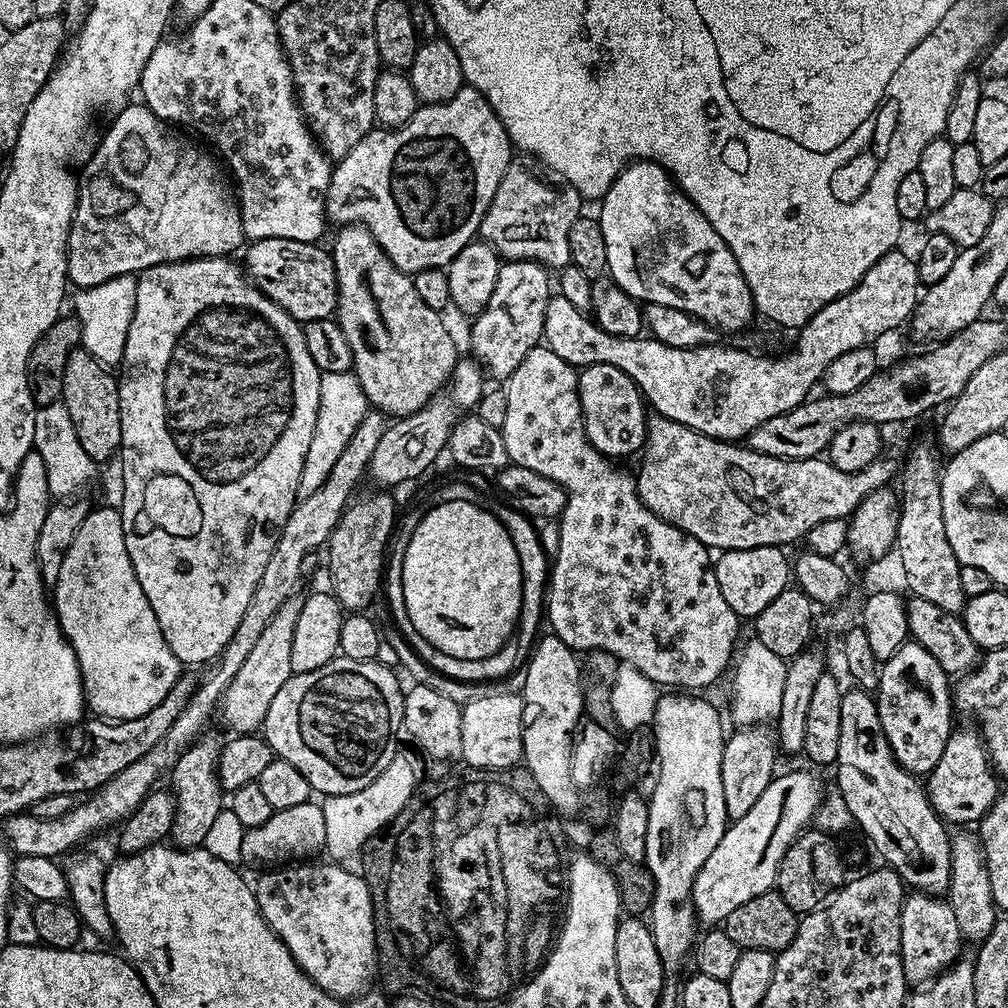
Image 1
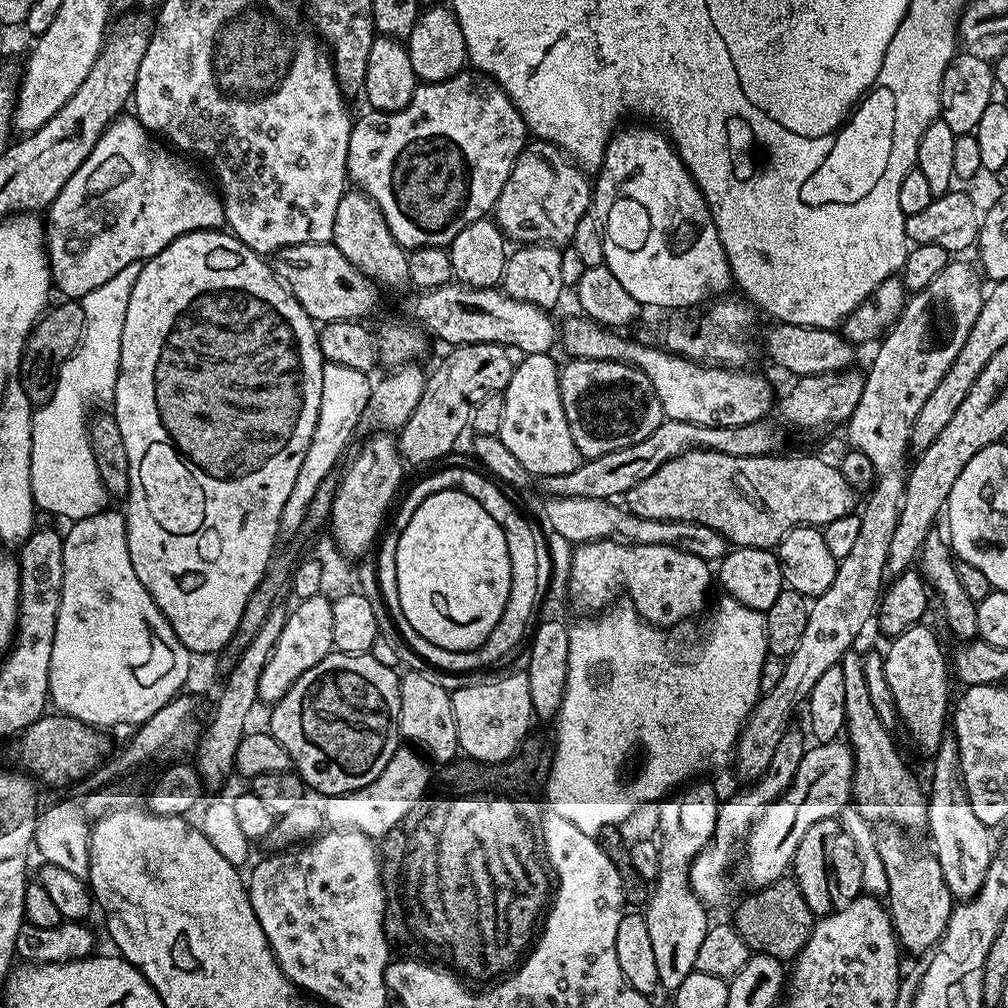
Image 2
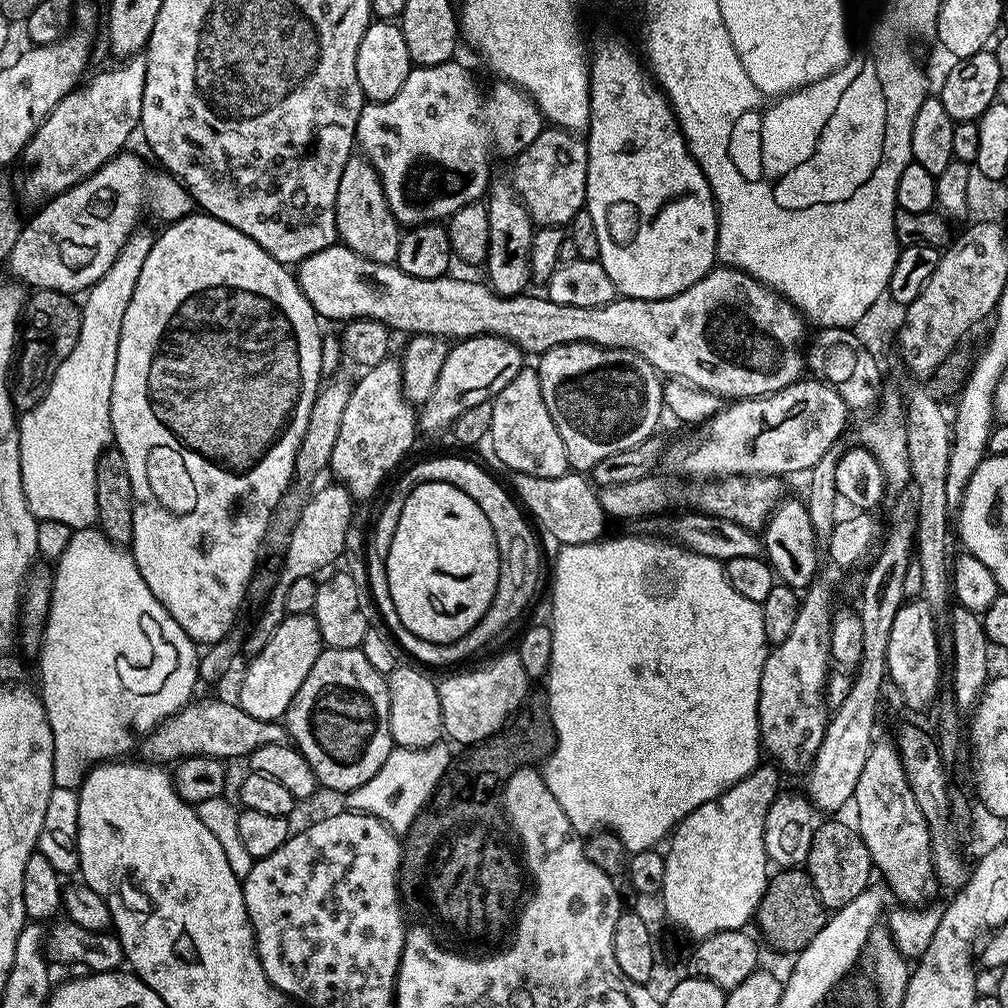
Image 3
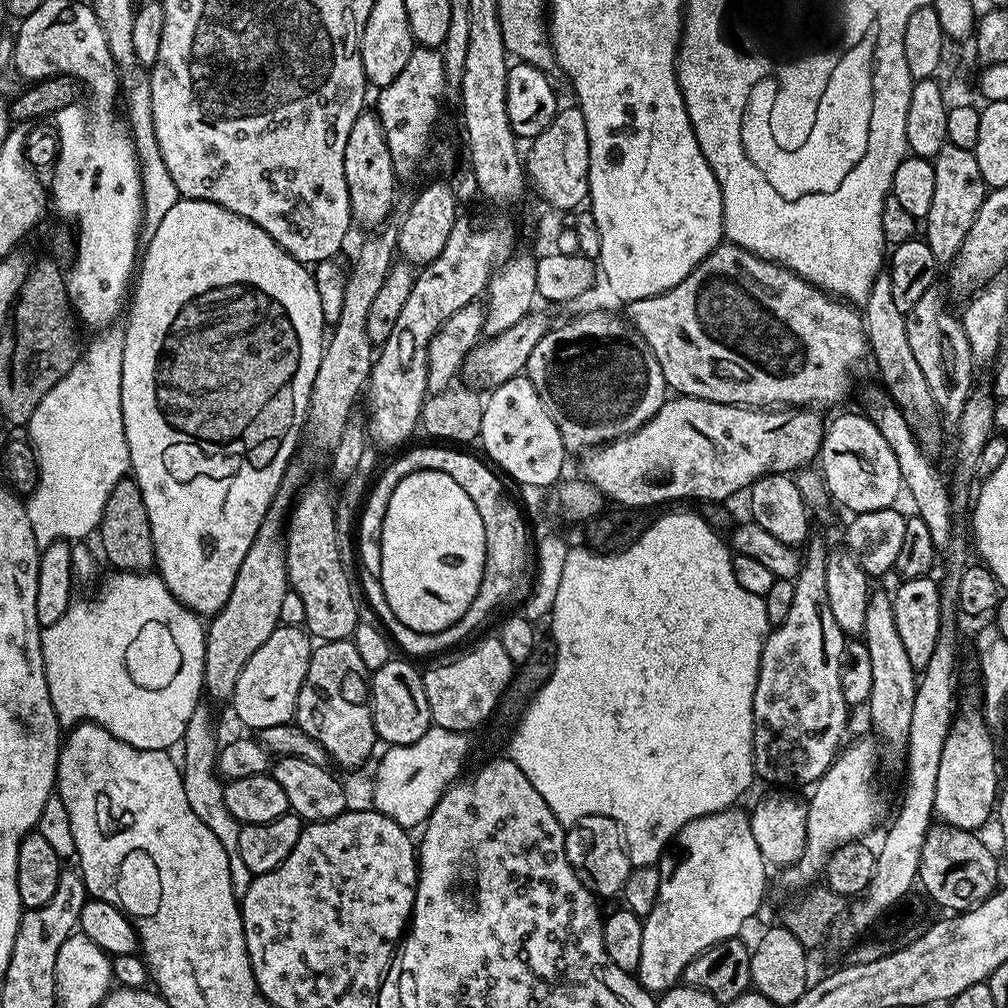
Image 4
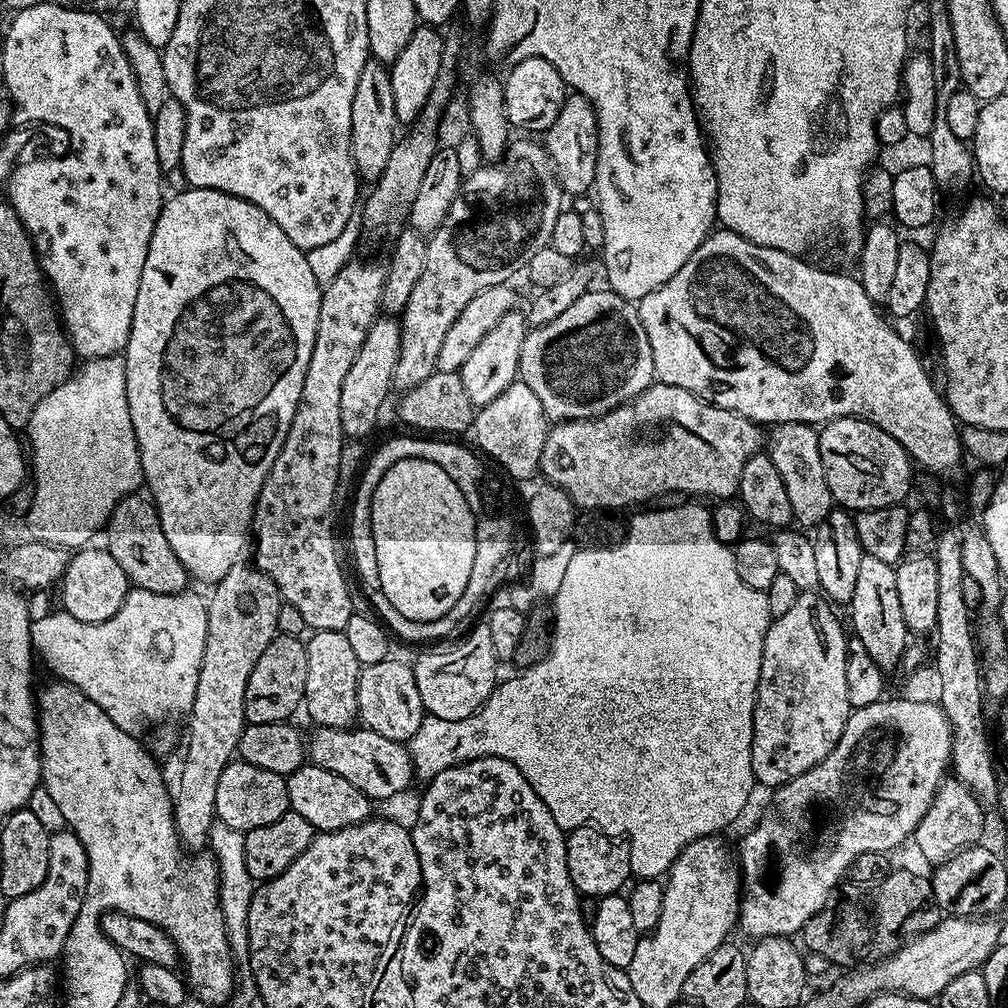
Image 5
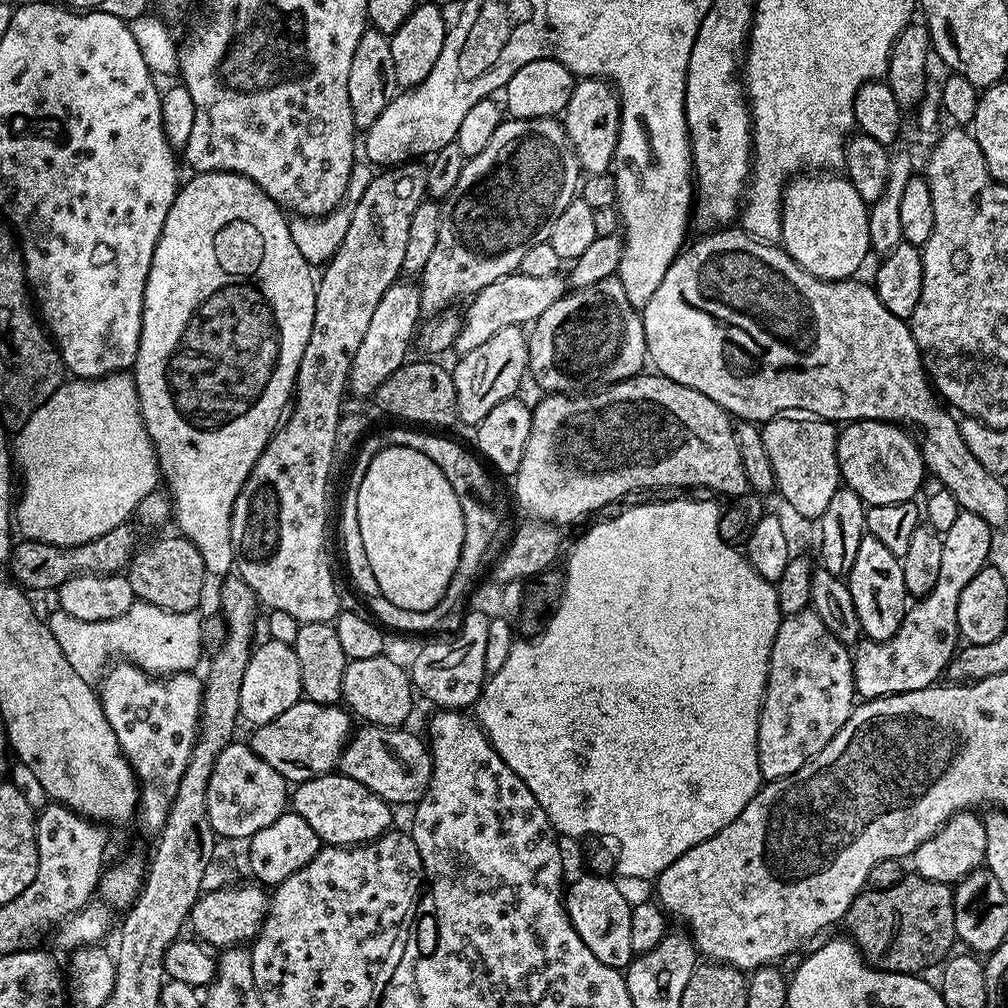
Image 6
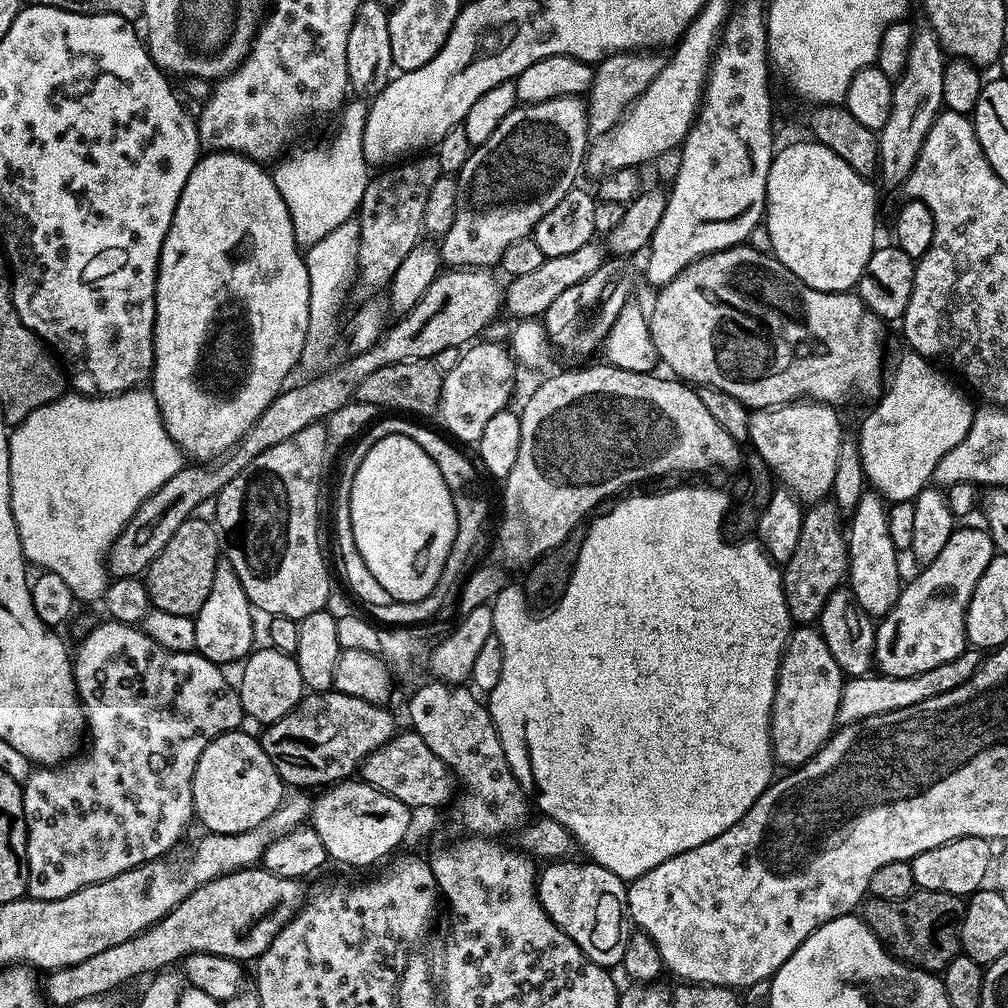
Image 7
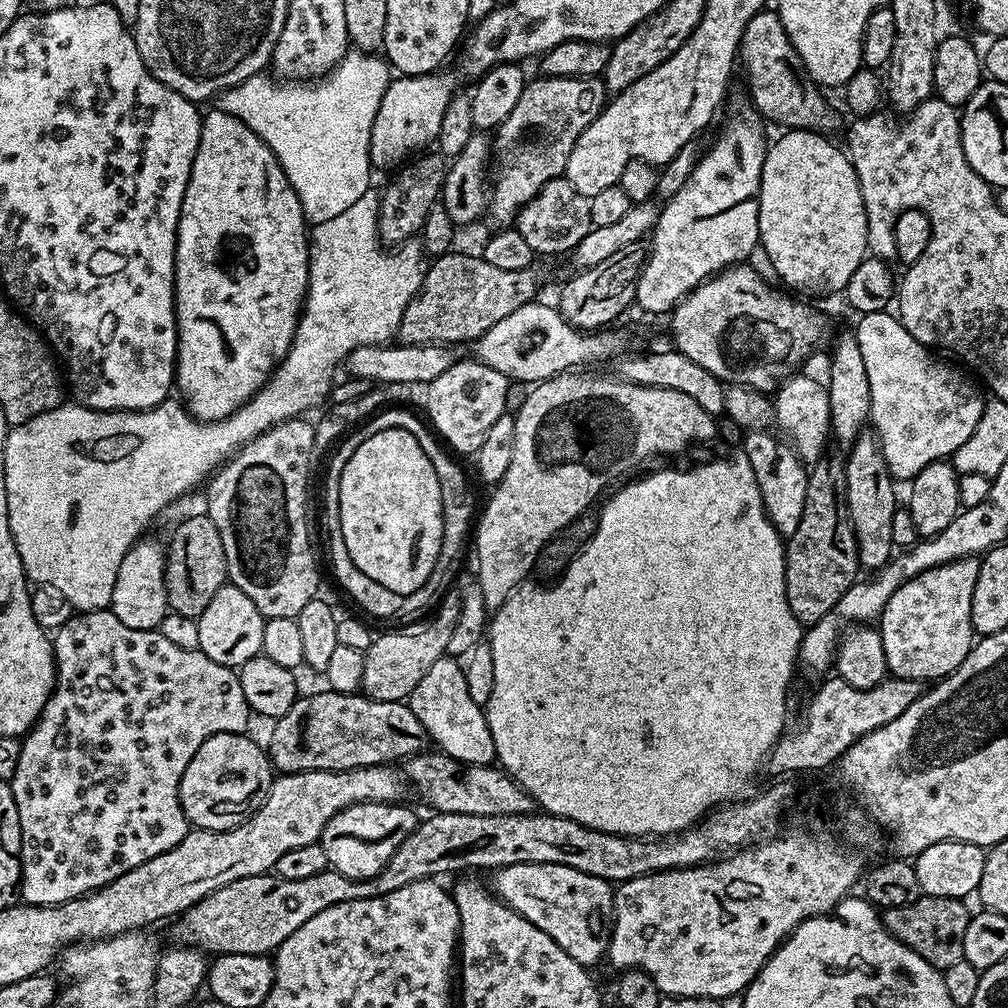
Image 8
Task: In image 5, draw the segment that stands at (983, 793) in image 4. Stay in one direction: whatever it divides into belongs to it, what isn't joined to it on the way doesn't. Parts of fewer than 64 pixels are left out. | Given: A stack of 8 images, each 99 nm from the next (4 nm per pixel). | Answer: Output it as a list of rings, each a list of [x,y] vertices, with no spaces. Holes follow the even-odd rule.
[[[955,778],[945,779],[934,794],[930,810],[926,810],[922,822],[918,822],[916,827],[914,841],[917,850],[929,860],[929,865],[935,866],[949,860],[955,852],[979,845],[980,835],[984,832],[984,812],[985,805],[967,785]]]

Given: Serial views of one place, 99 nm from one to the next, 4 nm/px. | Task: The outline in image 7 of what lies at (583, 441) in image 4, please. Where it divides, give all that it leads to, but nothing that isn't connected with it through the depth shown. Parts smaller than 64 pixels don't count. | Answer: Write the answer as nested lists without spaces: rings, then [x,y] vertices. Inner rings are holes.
[[[608,258],[603,264],[582,282],[570,286],[570,290],[558,294],[548,311],[542,317],[544,331],[548,334],[548,342],[557,353],[565,352],[568,356],[588,356],[596,347],[603,345],[608,338],[608,331],[614,326],[618,314],[629,303],[632,292],[632,268],[624,258]]]

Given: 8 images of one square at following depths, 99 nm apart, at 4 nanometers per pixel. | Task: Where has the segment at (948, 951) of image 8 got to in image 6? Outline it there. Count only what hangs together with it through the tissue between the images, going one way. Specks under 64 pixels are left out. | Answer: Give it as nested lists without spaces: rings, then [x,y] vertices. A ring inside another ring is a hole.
[[[915,874],[905,875],[898,886],[886,890],[868,888],[850,902],[842,928],[873,968],[882,972],[923,973],[927,964],[939,965],[953,951],[952,944],[957,943],[952,888]]]

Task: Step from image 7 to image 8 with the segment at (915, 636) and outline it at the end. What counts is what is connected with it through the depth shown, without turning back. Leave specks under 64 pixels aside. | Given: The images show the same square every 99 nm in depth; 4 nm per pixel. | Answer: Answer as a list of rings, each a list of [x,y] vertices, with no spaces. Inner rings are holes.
[[[969,558],[955,560],[937,568],[926,570],[922,574],[905,580],[890,594],[884,607],[884,613],[878,621],[878,631],[882,638],[882,650],[886,650],[886,666],[892,676],[939,682],[953,672],[970,654],[974,643],[974,631],[971,624],[971,599],[974,596],[975,582],[978,580],[980,560]]]

